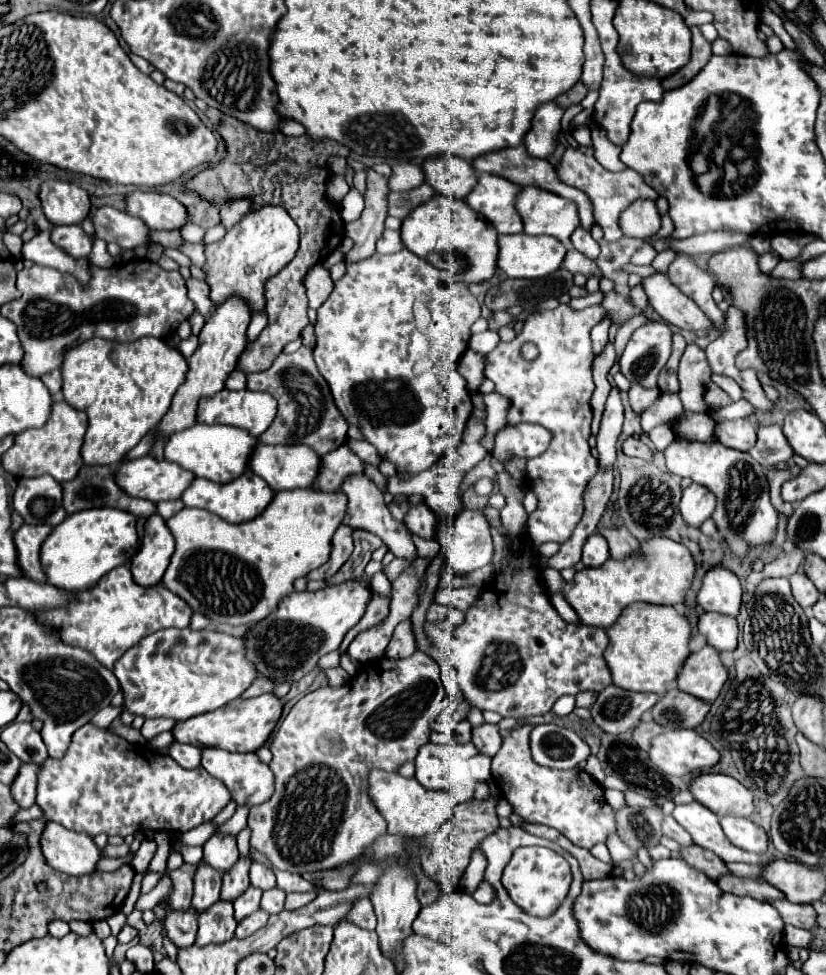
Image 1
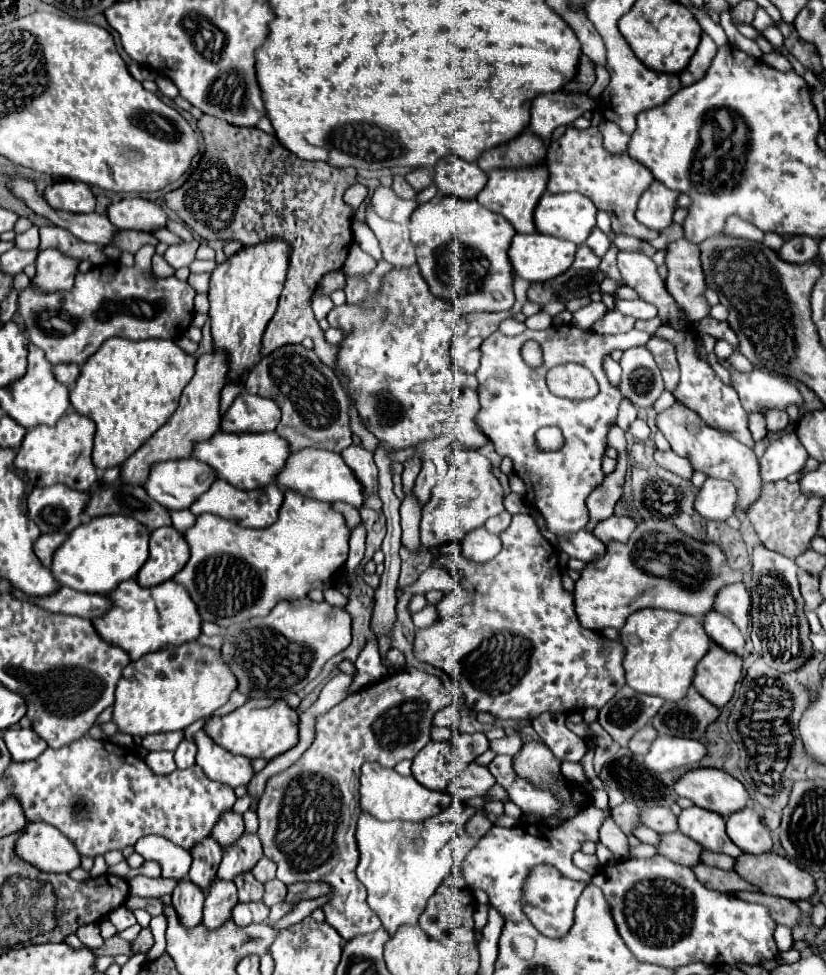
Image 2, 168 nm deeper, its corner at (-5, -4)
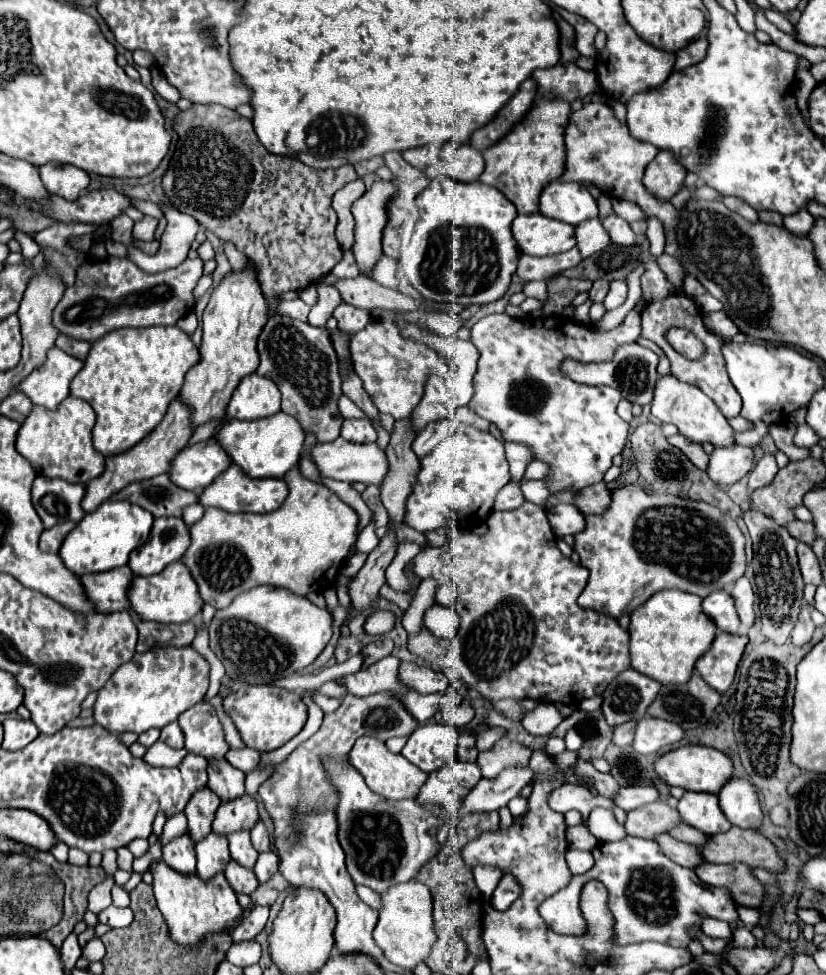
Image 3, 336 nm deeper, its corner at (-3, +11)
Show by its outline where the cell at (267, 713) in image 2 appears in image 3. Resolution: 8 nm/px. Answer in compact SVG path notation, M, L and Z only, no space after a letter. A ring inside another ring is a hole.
M240 686L224 698L224 710L236 724L242 742L258 752L272 752L292 740L306 724L306 704L300 694L276 686Z

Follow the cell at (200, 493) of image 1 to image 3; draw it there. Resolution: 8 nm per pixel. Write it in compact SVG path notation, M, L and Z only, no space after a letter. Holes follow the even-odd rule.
M232 464L224 474L220 474L220 478L216 478L202 494L200 494L200 504L204 508L220 508L226 512L272 512L276 508L282 506L282 502L288 496L288 486L284 480L256 480L246 476L238 464Z

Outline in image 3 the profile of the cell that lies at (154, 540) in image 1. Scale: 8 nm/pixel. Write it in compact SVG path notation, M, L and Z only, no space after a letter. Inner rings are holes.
M182 518L156 520L156 524L152 526L152 536L140 550L132 552L132 560L128 562L128 566L136 576L158 574L168 564L180 560L188 544L190 532Z

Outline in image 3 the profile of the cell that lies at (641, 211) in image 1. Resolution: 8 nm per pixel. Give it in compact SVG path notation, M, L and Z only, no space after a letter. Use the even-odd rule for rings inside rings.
M660 150L646 168L644 184L648 192L658 200L670 200L684 186L686 172L688 170L674 160L672 152Z

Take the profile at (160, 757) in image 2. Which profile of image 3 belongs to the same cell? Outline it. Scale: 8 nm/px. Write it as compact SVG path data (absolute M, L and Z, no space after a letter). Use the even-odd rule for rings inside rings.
M156 742L152 748L148 748L144 760L152 766L176 766L184 760L184 756L188 754L186 748L180 748L180 750L174 750L166 744L160 744Z

